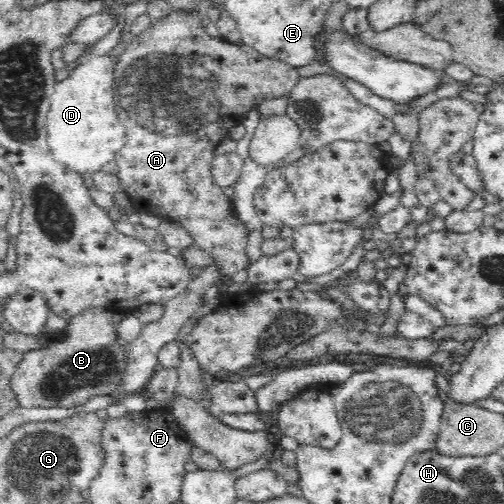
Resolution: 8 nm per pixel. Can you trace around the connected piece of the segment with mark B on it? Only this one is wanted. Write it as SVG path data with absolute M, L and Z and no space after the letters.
M90 307L86 308L86 310L82 310L82 312L76 314L76 316L72 316L69 321L64 336L60 340L50 340L46 346L43 346L39 349L32 349L26 351L24 354L24 360L22 360L22 364L18 366L18 370L12 376L12 387L14 387L14 391L18 393L18 400L20 401L20 406L23 407L42 407L42 408L52 408L54 406L62 407L65 409L70 409L72 407L83 405L87 400L90 398L94 398L94 396L111 396L111 397L122 397L124 388L124 378L128 374L128 353L126 353L126 345L118 341L118 333L117 333L117 326L114 324L113 312L108 311L106 308L103 307Z

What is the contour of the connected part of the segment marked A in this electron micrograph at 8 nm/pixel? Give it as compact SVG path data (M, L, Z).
M171 11L166 18L163 20L160 20L159 22L152 22L150 27L144 31L138 38L134 38L133 41L124 48L124 52L120 54L119 59L117 60L115 66L114 66L114 93L116 94L116 112L120 117L120 120L122 123L124 123L125 129L126 129L126 136L128 137L126 139L125 145L119 150L117 153L117 156L115 157L116 165L119 167L119 173L117 176L120 179L120 188L127 192L127 196L130 202L130 206L133 208L136 208L136 210L147 212L150 214L153 214L154 216L159 216L164 218L165 220L172 220L174 222L177 222L178 224L182 225L188 233L190 233L190 236L196 241L195 245L200 247L201 249L204 249L208 251L212 256L216 257L218 259L218 263L222 265L222 274L233 274L234 272L241 270L242 268L246 268L248 266L247 264L247 258L245 258L245 249L247 248L245 246L246 242L246 236L243 231L243 223L240 222L234 215L229 203L229 198L224 195L221 188L219 186L216 186L214 183L212 183L212 177L210 177L210 166L212 166L212 161L214 160L213 151L214 148L218 145L220 140L224 138L225 136L228 136L228 130L230 128L234 128L237 124L240 124L242 122L244 116L252 109L258 107L260 104L264 103L266 100L270 100L270 98L278 98L278 96L287 96L290 94L290 90L294 88L296 85L296 82L298 82L298 79L301 78L300 74L298 73L297 68L294 68L292 66L289 66L288 64L279 62L278 60L273 60L270 58L264 57L262 54L259 54L257 51L251 50L249 47L244 46L241 42L237 44L231 44L223 41L219 38L213 38L212 36L209 36L206 33L205 28L200 26L201 19L198 16L198 13L194 12L194 14L184 14L183 12L176 12Z

